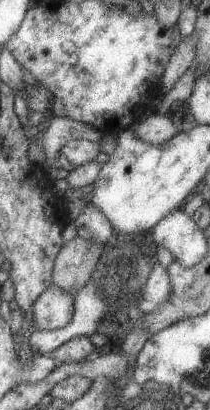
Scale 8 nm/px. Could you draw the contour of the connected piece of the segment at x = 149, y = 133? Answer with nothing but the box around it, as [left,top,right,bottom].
[130,112,177,145]

